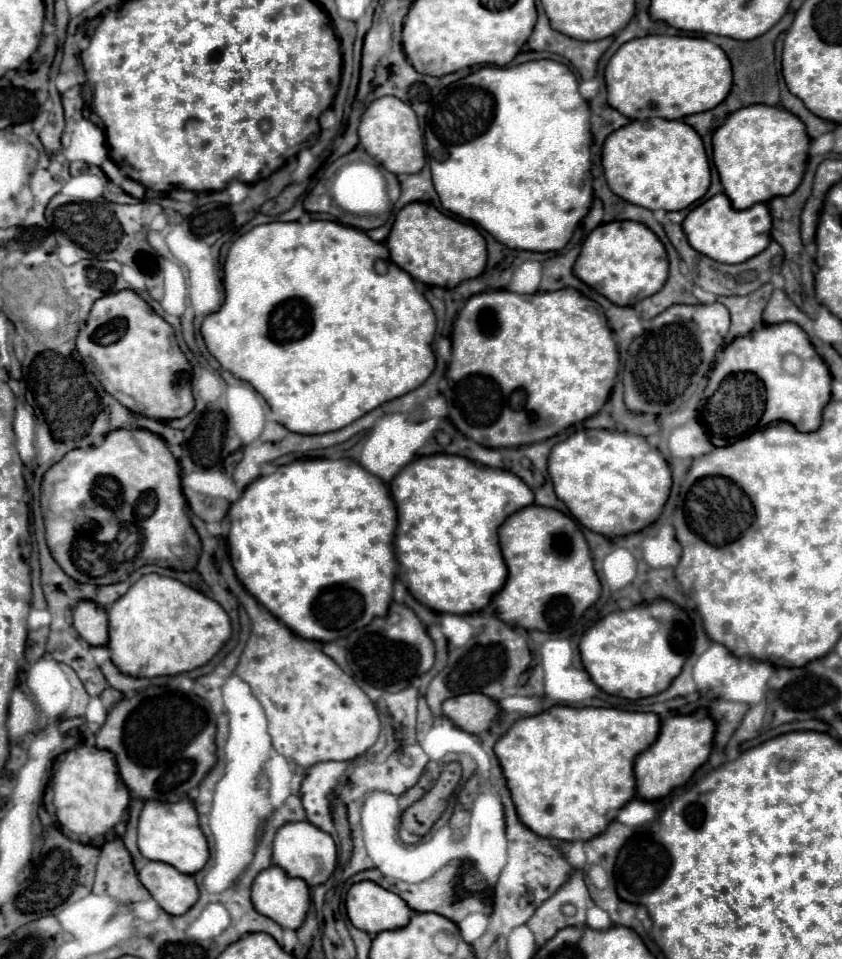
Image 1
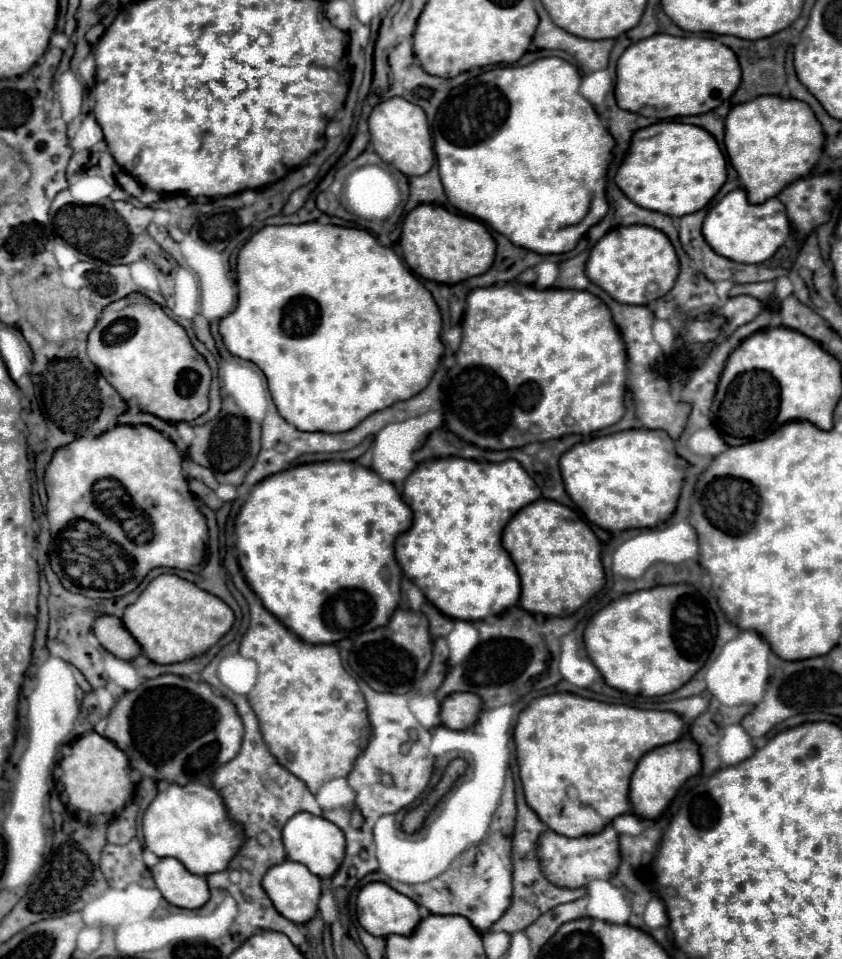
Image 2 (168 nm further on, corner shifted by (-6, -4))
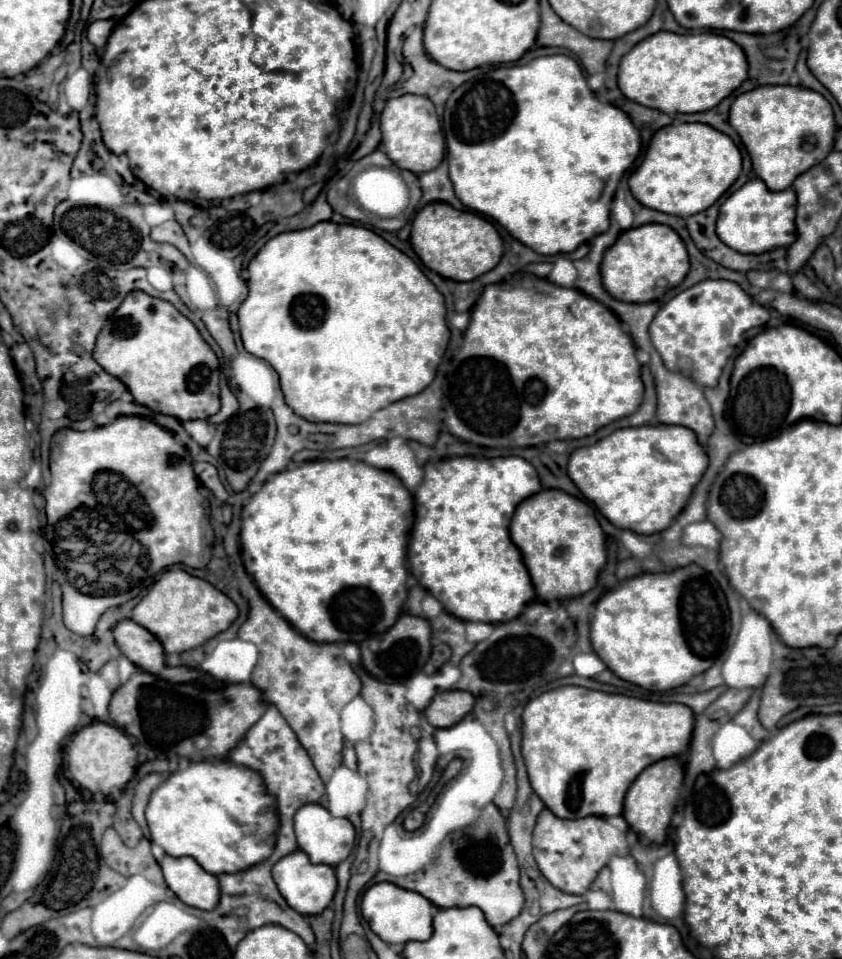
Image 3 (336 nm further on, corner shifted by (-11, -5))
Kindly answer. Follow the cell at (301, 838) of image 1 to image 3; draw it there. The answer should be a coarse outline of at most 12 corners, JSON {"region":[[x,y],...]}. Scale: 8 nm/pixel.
{"region":[[323,805],[295,813],[299,849],[335,867],[355,845],[355,827]]}

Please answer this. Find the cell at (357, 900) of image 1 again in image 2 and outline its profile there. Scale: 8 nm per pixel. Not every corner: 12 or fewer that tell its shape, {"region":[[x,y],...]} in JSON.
{"region":[[384,882],[358,892],[356,914],[372,936],[408,936],[418,904]]}

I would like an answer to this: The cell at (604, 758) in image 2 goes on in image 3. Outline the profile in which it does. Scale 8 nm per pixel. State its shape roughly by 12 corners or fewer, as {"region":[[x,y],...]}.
{"region":[[565,685],[523,711],[529,781],[563,819],[621,815],[693,711]]}

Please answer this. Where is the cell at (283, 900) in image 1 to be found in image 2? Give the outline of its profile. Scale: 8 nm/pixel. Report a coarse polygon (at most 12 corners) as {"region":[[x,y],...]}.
{"region":[[304,864],[272,866],[262,888],[294,924],[318,912],[320,878]]}

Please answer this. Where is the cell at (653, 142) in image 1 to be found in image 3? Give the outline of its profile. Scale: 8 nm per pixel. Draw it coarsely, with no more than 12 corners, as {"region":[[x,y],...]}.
{"region":[[711,125],[653,135],[629,189],[685,219],[735,183],[741,151]]}

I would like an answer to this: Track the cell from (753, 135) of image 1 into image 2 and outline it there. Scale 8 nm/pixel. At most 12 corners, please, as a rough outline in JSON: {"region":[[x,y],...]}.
{"region":[[758,96],[726,116],[724,146],[750,204],[820,160],[800,100]]}

